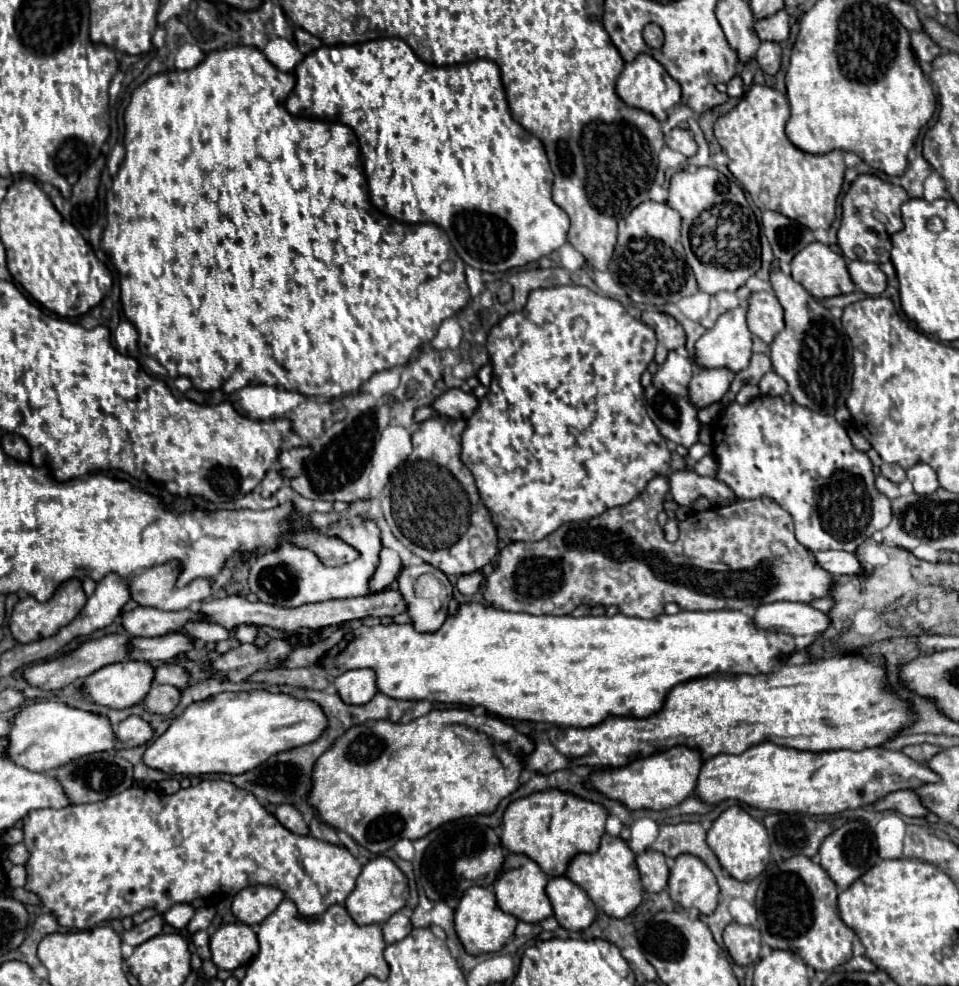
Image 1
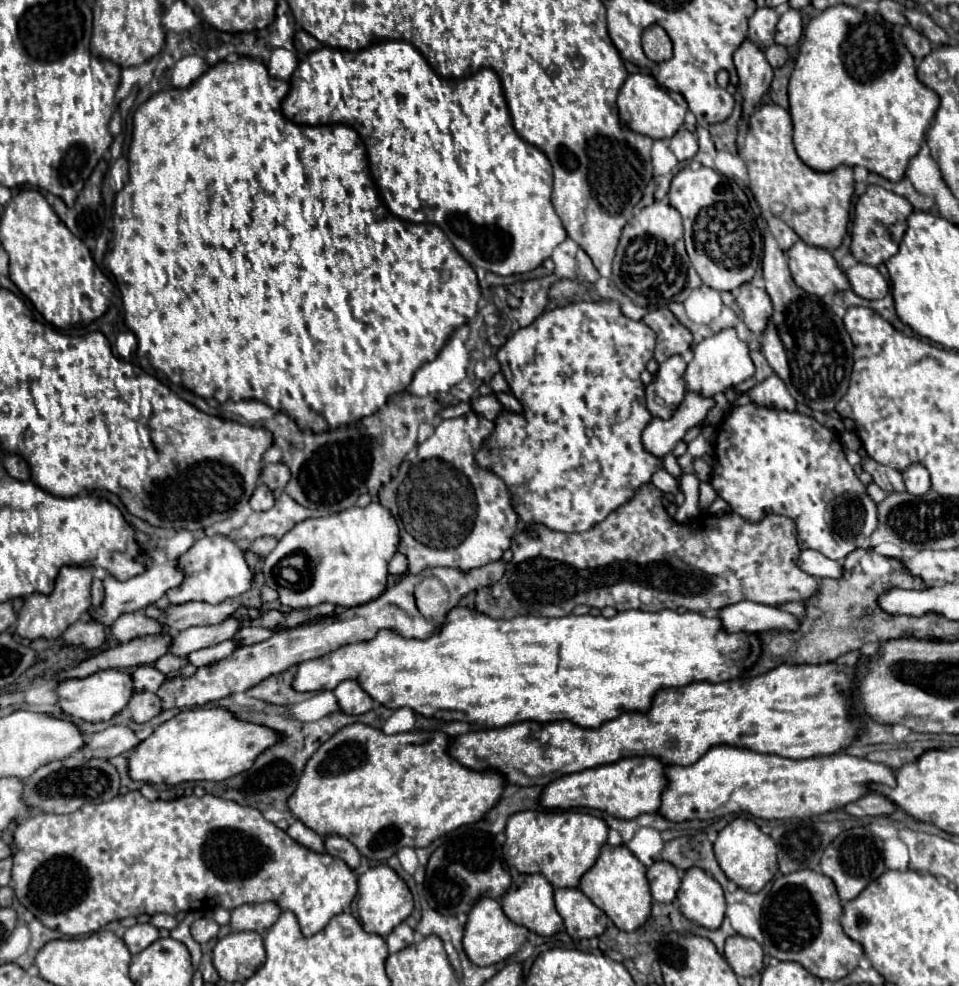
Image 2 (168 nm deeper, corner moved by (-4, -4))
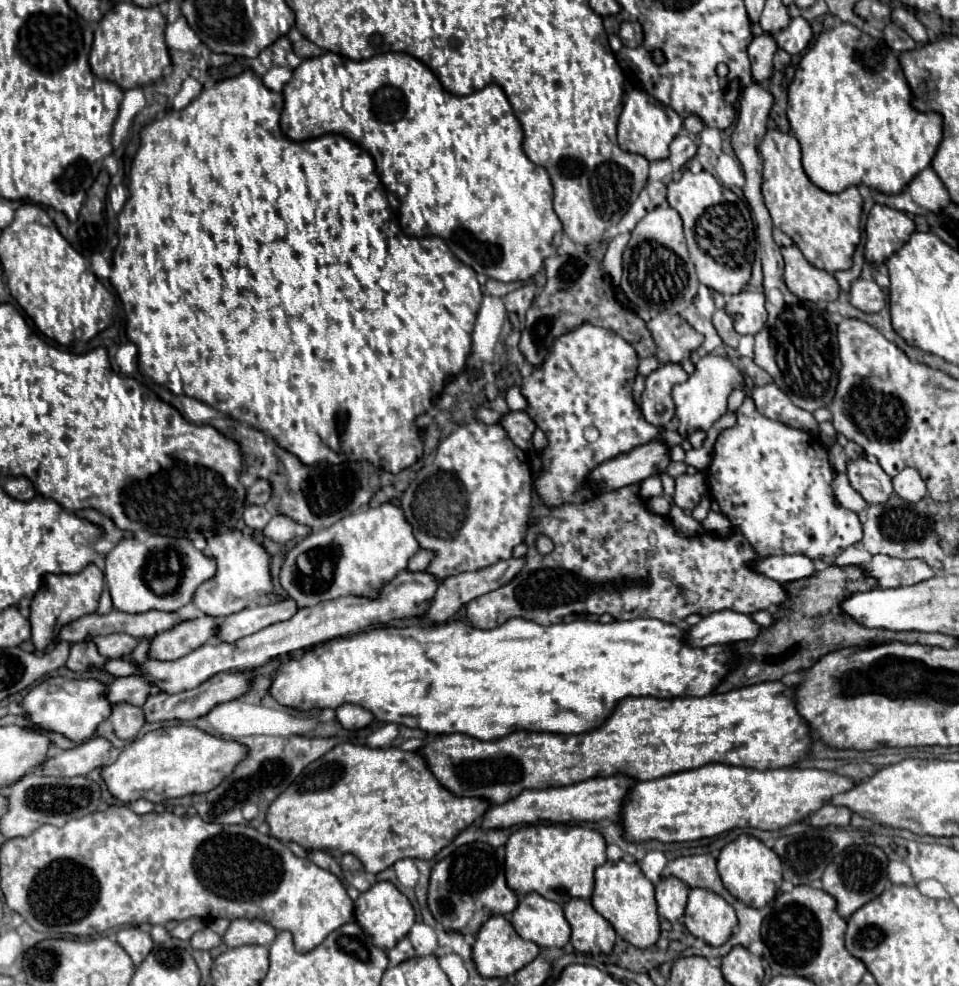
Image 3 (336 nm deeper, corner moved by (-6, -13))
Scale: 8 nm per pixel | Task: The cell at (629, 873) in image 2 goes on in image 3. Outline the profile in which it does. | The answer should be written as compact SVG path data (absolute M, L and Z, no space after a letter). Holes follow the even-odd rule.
M623 859L617 863L607 861L605 865L595 869L595 889L591 895L591 905L613 925L617 935L621 935L627 943L645 949L659 939L659 915L653 891L653 883L647 881L637 863Z

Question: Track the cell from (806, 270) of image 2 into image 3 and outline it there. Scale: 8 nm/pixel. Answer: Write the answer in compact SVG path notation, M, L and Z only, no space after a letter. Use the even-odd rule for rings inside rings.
M797 245L781 249L785 259L785 285L803 301L835 301L839 297L837 279L819 267L813 267Z

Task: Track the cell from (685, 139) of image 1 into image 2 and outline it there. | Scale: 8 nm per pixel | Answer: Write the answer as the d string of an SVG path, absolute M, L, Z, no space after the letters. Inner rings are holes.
M681 128L671 138L669 148L677 156L677 160L691 160L697 154L697 138L687 128Z

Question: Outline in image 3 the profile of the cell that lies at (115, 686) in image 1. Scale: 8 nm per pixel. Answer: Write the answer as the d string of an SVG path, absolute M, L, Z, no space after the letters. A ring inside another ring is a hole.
M49 677L37 687L29 691L23 699L25 715L31 719L33 725L41 729L61 733L77 743L91 739L97 731L97 725L103 723L111 715L111 701L107 701L107 693L103 693L105 683L97 679L67 679L67 677Z

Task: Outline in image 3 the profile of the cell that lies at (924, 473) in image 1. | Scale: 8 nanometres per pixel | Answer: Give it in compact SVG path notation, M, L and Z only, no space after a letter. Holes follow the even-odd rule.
M911 467L903 469L899 475L893 477L893 487L895 487L895 493L899 497L903 497L905 501L911 501L911 503L917 503L917 501L921 501L927 495L925 481Z

